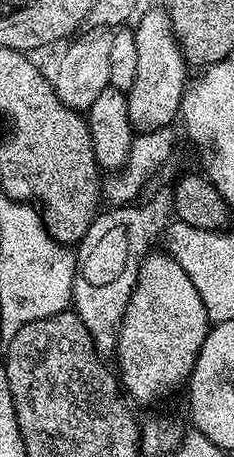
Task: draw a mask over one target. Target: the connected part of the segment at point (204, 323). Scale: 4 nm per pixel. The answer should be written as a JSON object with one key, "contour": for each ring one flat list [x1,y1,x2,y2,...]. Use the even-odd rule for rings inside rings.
{"contour":[[152,250,139,264,139,276,119,326,117,340,119,371,117,367,117,375,121,380,122,390,136,404,137,402,159,403,162,399,169,398,179,386,180,390,190,380,191,370,201,353,201,345,209,330,207,303,201,301,201,293,197,293,197,285,189,281,189,273,185,273,185,269,177,265,173,256,162,250,159,251]]}

